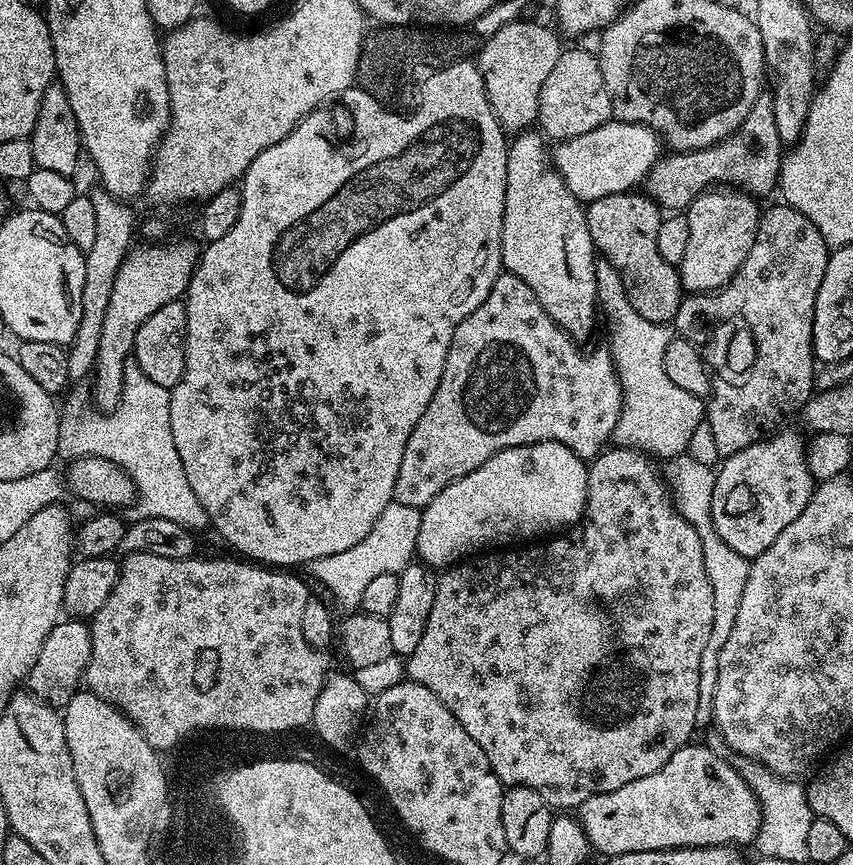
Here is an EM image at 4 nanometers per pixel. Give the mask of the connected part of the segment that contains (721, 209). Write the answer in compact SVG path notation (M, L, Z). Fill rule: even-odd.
M709 190L686 209L690 222L689 245L678 265L680 287L688 294L717 292L738 274L758 234L761 205L743 190Z

